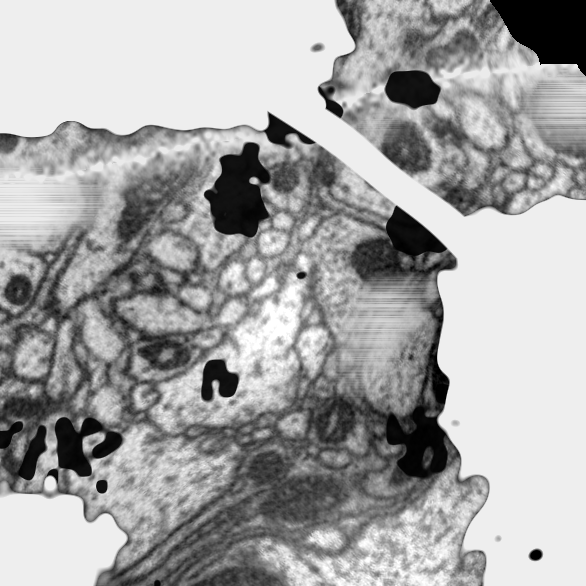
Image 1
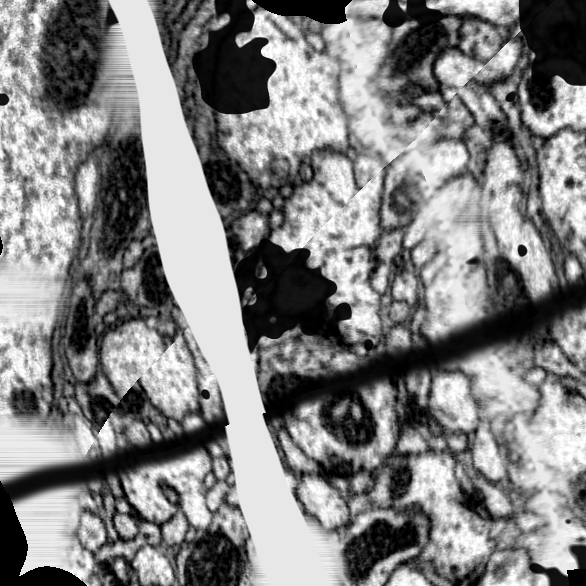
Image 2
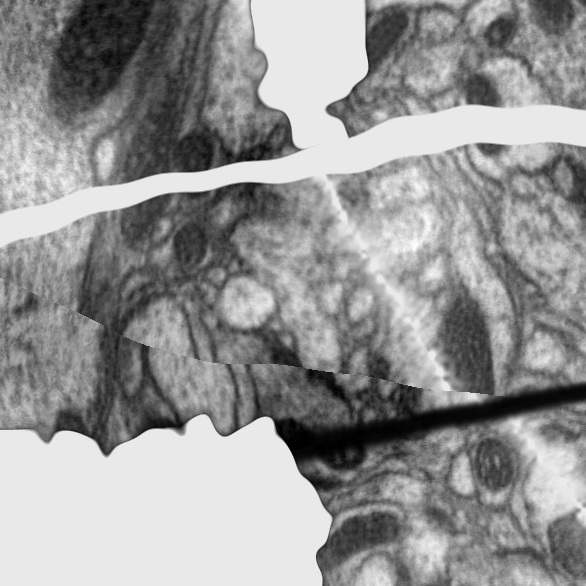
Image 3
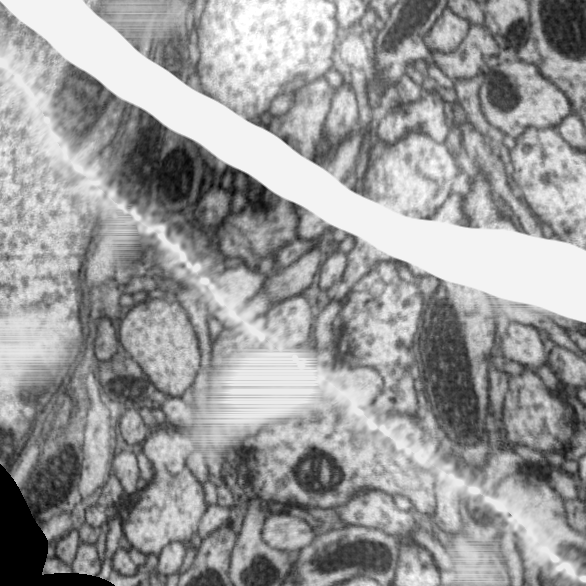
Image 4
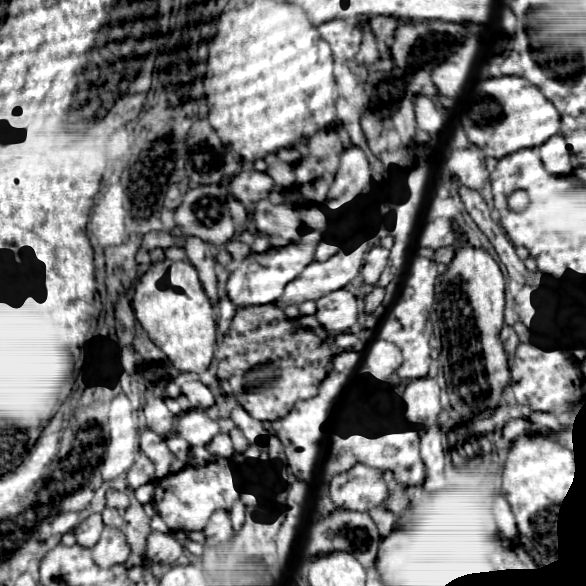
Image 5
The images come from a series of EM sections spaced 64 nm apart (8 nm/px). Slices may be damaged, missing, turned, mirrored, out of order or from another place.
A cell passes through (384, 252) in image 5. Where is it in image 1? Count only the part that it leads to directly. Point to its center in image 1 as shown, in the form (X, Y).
(233, 280)

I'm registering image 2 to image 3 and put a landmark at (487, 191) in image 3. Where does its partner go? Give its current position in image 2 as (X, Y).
(534, 148)

